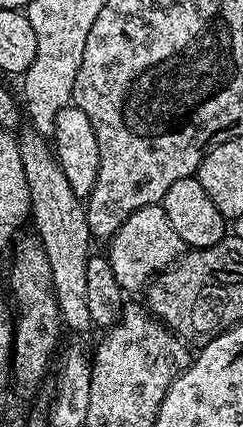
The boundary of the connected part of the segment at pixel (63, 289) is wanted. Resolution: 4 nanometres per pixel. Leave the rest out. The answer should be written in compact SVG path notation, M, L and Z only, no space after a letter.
M26 131L17 137L17 146L27 179L31 225L37 228L35 236L47 255L47 263L51 263L51 279L61 320L68 332L70 329L73 333L85 333L94 328L91 311L87 308L87 259L91 255L91 238L85 206L82 198L71 191L63 167L59 167L50 142L42 134Z

